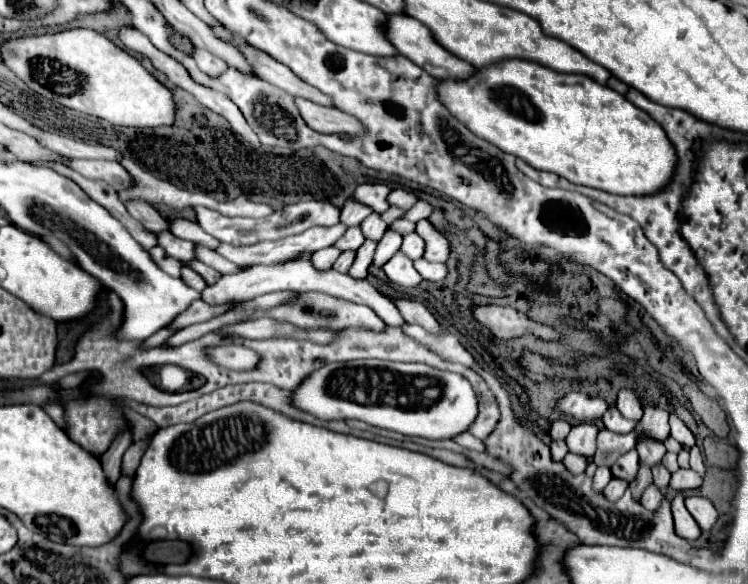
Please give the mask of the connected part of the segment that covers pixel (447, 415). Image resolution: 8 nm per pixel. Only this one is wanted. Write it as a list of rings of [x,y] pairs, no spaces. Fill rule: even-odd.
[[[386,360],[326,364],[296,388],[294,406],[320,420],[356,418],[378,428],[428,440],[454,438],[466,432],[478,416],[478,396],[462,374],[436,370],[420,362],[402,364]]]

